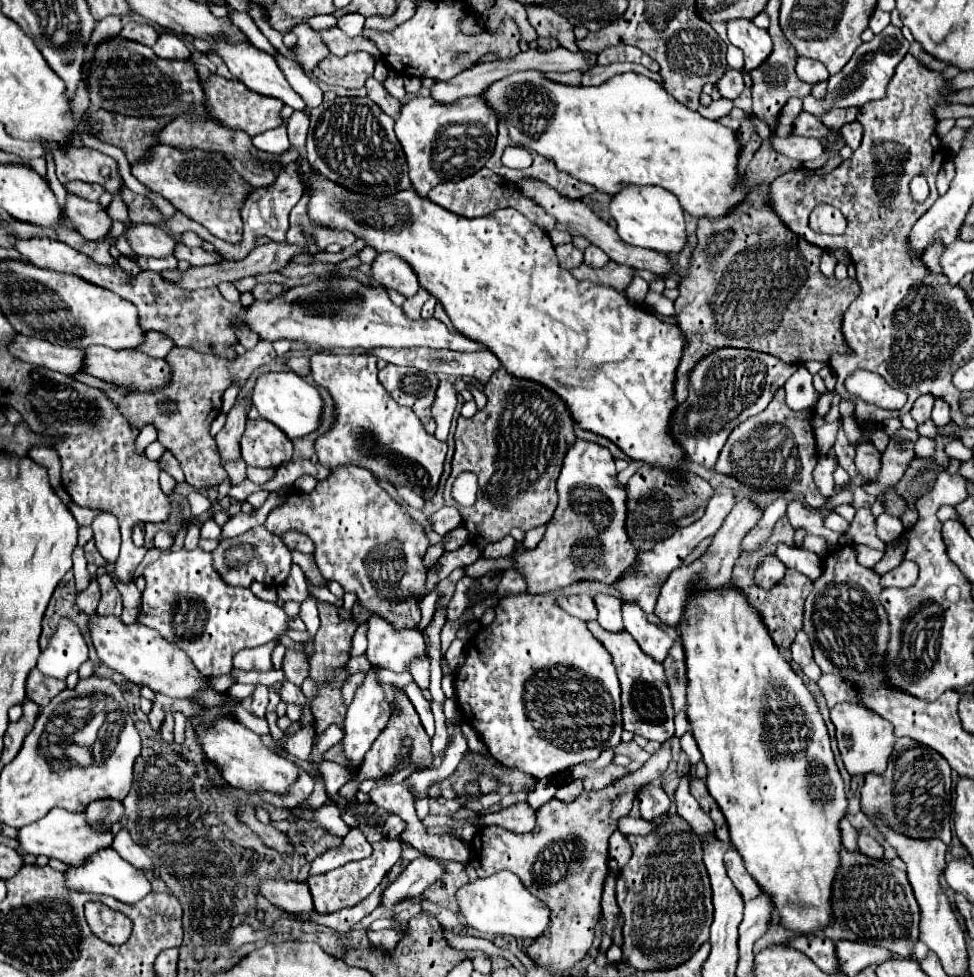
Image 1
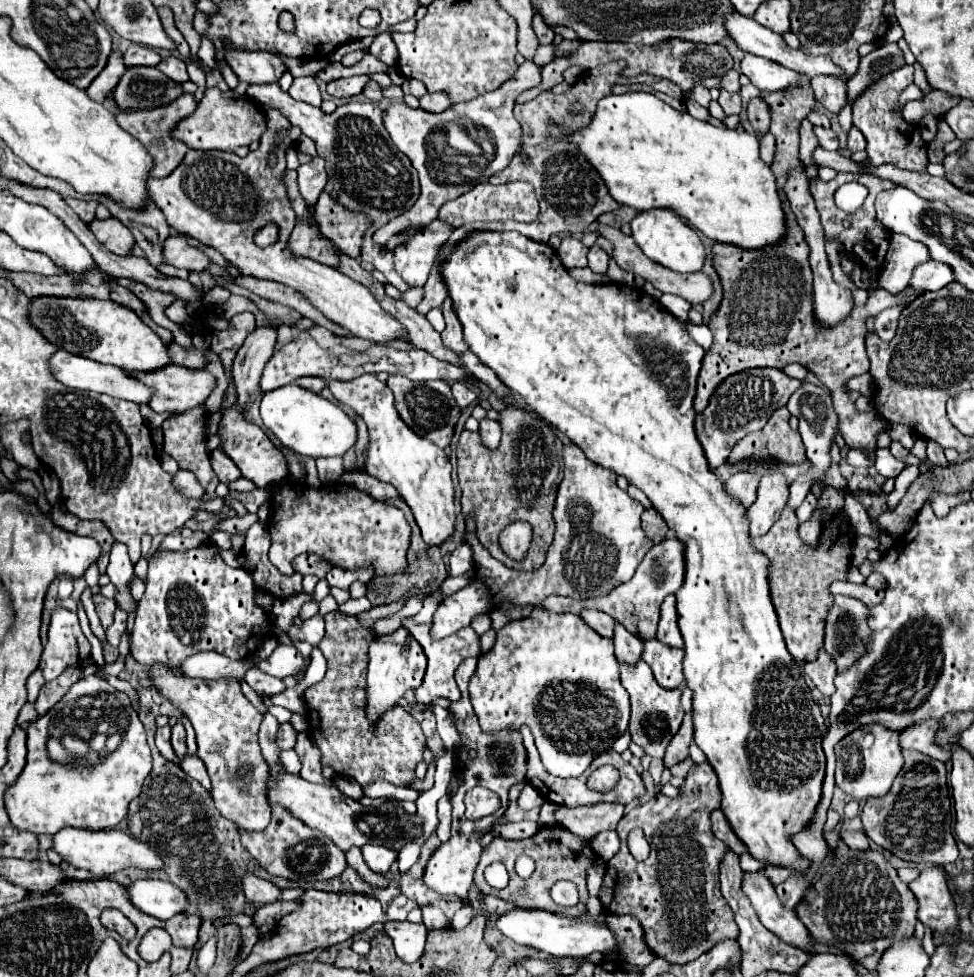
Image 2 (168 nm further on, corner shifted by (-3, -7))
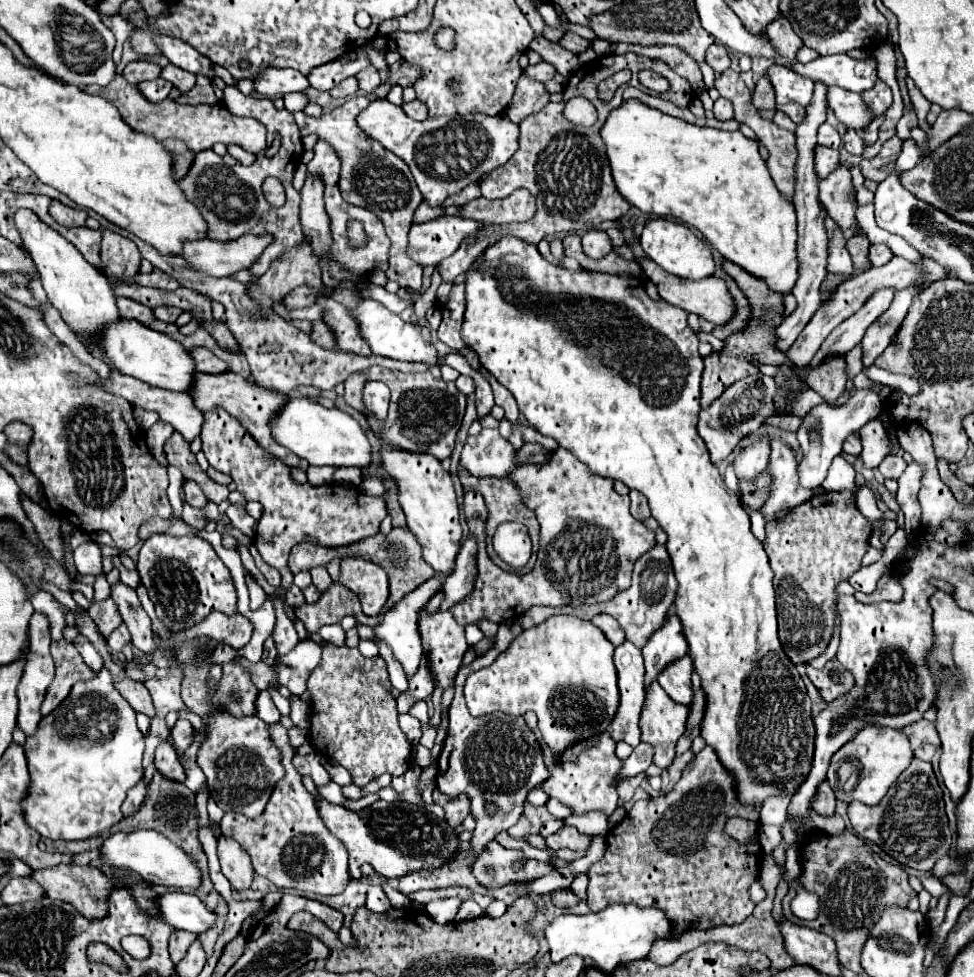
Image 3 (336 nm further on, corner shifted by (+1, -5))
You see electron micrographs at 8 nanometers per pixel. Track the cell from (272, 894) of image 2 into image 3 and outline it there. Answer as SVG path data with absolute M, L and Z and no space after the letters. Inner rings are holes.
M218 837L218 859L222 865L222 873L236 891L248 889L254 877L252 863L242 859L242 851L244 849L230 837Z

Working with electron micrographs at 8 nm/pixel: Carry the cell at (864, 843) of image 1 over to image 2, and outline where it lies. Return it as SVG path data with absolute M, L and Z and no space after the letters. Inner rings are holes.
M854 831L842 833L842 839L848 843L850 849L860 849L860 851L868 851L870 849L868 847L868 839L866 839L864 833L854 833Z

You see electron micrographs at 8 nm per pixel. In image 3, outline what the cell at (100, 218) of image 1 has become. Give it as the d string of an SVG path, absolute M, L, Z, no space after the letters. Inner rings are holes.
M104 231L100 259L110 277L132 277L140 271L140 251L138 247L112 231Z

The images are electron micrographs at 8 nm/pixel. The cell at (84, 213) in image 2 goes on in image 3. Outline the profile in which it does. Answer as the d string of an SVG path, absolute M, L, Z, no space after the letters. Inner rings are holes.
M52 201L50 203L50 215L64 227L72 229L72 227L82 227L84 221L86 221L86 211L80 211L80 209L72 209L72 207L66 207L62 205L60 201Z

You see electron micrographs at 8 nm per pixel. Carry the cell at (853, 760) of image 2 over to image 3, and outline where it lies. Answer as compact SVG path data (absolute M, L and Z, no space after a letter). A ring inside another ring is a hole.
M866 725L866 729L862 729L852 741L848 741L842 749L838 749L838 753L832 755L826 779L838 801L860 801L864 805L874 805L886 795L890 785L900 777L900 773L910 765L910 761L910 741L900 729Z

